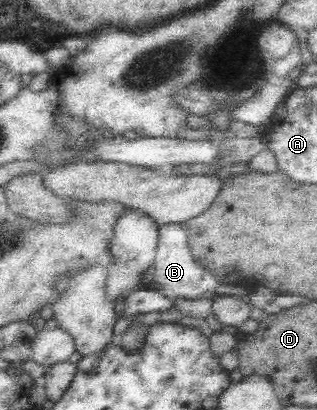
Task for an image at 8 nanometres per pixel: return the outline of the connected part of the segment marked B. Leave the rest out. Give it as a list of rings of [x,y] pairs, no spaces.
[[[167,223],[159,226],[159,239],[157,243],[156,255],[154,259],[154,273],[152,273],[152,282],[154,290],[160,295],[174,301],[176,299],[198,299],[202,298],[204,293],[213,293],[215,296],[229,295],[236,299],[250,304],[250,289],[242,285],[233,285],[233,283],[223,283],[214,275],[206,272],[194,260],[190,249],[187,247],[185,227],[182,223]]]

